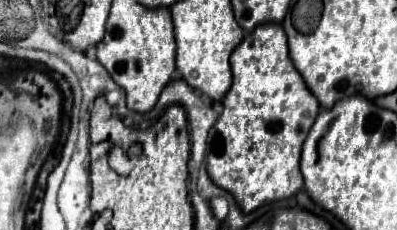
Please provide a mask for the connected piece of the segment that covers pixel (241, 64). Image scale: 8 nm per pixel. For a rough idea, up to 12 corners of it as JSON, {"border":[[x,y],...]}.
{"border":[[282,23],[232,51],[212,181],[244,213],[302,189],[320,111]]}

